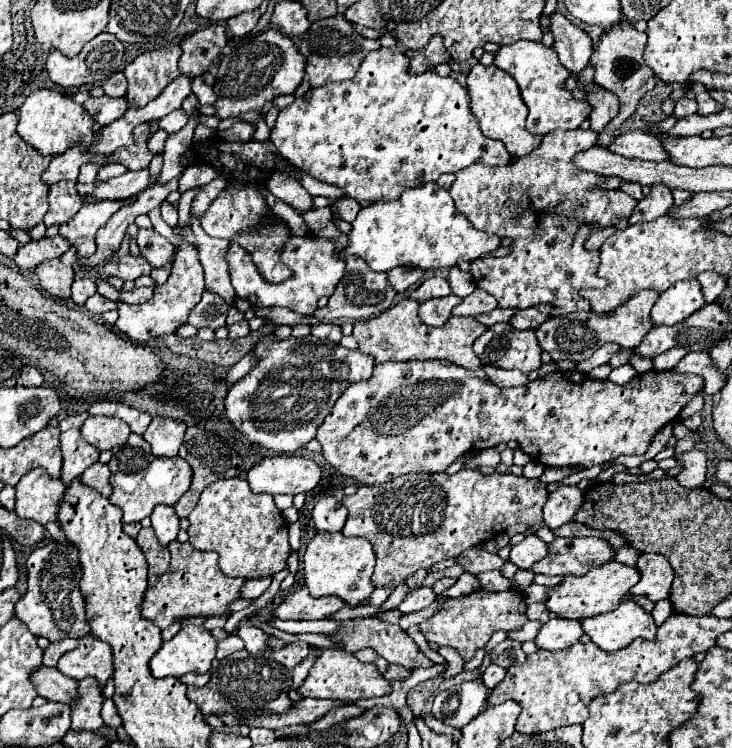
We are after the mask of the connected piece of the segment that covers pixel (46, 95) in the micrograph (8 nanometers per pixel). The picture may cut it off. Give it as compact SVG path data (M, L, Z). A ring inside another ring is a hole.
M54 89L32 91L22 103L18 117L20 117L18 135L24 141L32 143L42 155L60 155L68 147L72 147L72 143L80 139L88 143L94 137L94 131L92 131L94 119L88 115L88 111L80 103L74 103L68 95L58 93Z

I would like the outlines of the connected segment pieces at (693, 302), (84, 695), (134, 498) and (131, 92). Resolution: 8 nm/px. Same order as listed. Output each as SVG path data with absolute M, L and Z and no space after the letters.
M696 279L678 281L658 297L650 317L654 325L676 325L682 323L694 311L698 311L704 303L706 301Z
M86 677L80 683L80 699L76 701L76 707L72 707L72 729L74 731L98 731L104 727L102 721L102 705L104 695L94 677Z
M134 433L128 437L126 445L112 449L112 459L110 459L108 467L112 471L110 483L114 487L110 503L122 509L124 523L142 521L160 503L176 505L176 501L190 489L190 483L192 483L192 467L188 467L188 463L184 459L180 459L180 457L160 459L160 457L152 455L148 443Z
M168 45L140 53L130 65L126 65L124 75L128 79L128 103L142 107L160 95L160 91L180 75L178 59L180 45Z

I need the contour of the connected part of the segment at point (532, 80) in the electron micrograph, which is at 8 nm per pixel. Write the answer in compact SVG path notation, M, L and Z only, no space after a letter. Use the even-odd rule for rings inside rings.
M528 39L516 41L512 45L500 47L500 51L494 55L494 65L516 79L522 99L528 107L526 129L532 135L544 137L556 129L576 129L592 111L592 105L588 101L574 99L572 91L564 87L566 79L570 77L570 71L558 61L554 47L544 47L540 41Z

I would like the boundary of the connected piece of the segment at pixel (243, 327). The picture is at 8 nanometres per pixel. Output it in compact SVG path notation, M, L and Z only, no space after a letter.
M242 321L242 323L234 323L234 325L228 325L228 339L238 339L238 337L244 337L250 333L250 327L248 327L248 321Z

